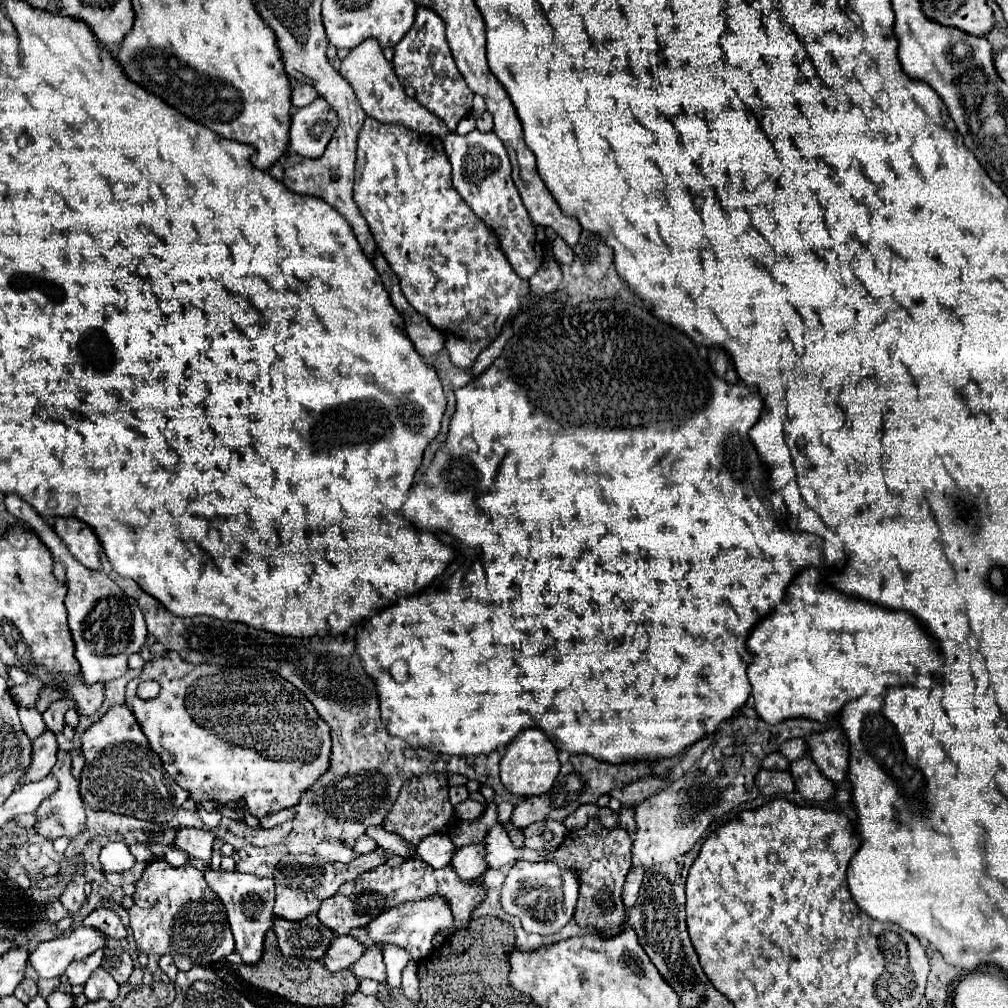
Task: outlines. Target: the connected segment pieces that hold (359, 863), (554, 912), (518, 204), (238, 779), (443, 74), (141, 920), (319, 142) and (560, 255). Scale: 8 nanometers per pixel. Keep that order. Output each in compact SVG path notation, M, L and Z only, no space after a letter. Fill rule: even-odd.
M376 847L372 853L352 859L350 863L326 863L318 855L286 855L280 865L274 871L276 879L276 903L274 903L274 915L288 919L288 921L302 921L310 913L318 911L320 901L326 897L332 897L340 885L354 881L360 873L376 869L378 865L386 863L386 851L382 847Z
M516 861L504 881L502 887L502 907L516 915L528 933L538 935L552 935L560 931L568 921L572 921L576 899L578 899L580 879L570 869L560 869L556 863L530 863L530 861Z
M474 129L468 135L448 133L448 137L444 137L444 151L448 155L448 161L452 163L454 189L476 213L476 217L480 217L484 225L494 231L498 245L506 253L512 269L522 279L530 279L530 275L534 275L544 261L544 229L532 223L526 207L522 205L522 199L510 177L512 167L502 141L494 131L480 133L478 129Z
M168 651L164 657L146 663L142 675L128 683L126 705L140 721L144 735L160 755L166 771L182 789L190 791L196 803L218 801L228 809L236 809L238 801L244 801L244 809L262 819L268 813L298 805L300 797L330 765L330 727L304 693L284 681L276 671L260 667L218 667L208 663L192 665L178 653ZM142 681L158 681L160 695L152 701L138 699L136 687Z
M426 7L416 9L416 21L412 29L404 35L404 39L394 47L392 63L398 79L414 87L416 101L430 113L434 113L440 121L444 121L448 125L448 131L456 131L458 121L464 115L470 115L474 93L468 89L466 81L462 79L462 75L454 65L452 53L446 43L444 23L434 11Z
M164 859L152 861L136 883L134 905L128 909L128 915L138 947L144 953L172 955L180 971L188 971L196 965L210 965L234 951L224 905L216 901L202 871L190 863L172 867Z
M316 99L308 107L298 109L292 115L290 125L290 149L302 157L316 159L324 153L332 133L336 131L338 117L326 101Z
M556 237L552 245L554 245L554 257L556 257L556 261L558 261L558 263L570 265L570 263L574 261L574 251L564 243L564 239Z

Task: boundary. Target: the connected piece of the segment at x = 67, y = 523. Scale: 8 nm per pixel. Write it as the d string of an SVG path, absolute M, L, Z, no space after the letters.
M56 517L54 531L62 537L68 551L88 569L100 569L100 541L94 531L78 519L72 517Z

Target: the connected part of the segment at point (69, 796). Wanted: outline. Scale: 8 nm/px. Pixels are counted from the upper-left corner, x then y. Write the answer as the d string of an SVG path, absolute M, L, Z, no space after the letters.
M58 751L58 761L52 769L52 775L58 777L60 789L48 797L36 811L38 815L38 833L46 839L58 837L76 837L84 831L86 813L82 805L82 797L78 793L80 781L70 773L72 759L70 753Z

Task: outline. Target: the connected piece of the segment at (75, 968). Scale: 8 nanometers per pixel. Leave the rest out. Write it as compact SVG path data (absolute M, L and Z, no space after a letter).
M96 951L82 961L70 963L68 969L66 969L66 975L70 977L70 983L72 985L84 985L88 981L88 977L92 975L92 971L96 971L100 967L102 955L104 955L104 951Z

